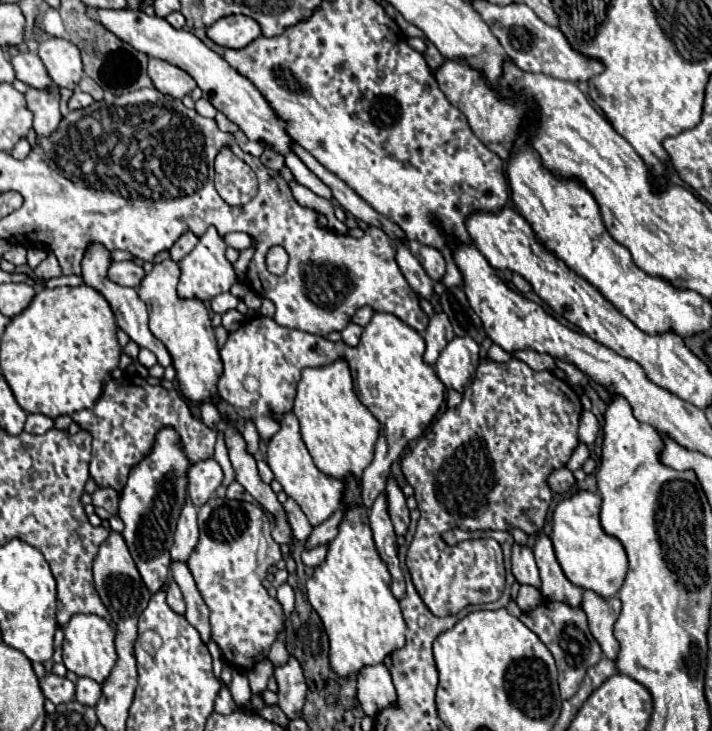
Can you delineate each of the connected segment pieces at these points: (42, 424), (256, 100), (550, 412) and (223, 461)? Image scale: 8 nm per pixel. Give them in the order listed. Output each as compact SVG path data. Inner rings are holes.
M29 414L27 416L25 432L29 432L29 434L45 434L51 428L53 428L53 420L49 416L41 416L41 414Z
M97 8L95 20L99 24L103 24L105 28L109 28L109 32L113 32L119 40L125 40L139 52L143 52L151 58L167 60L169 64L185 70L197 82L197 86L203 90L203 98L209 100L219 112L223 112L231 122L235 122L247 134L249 140L263 140L281 154L287 154L291 150L289 134L285 132L283 124L275 118L271 106L261 96L261 92L191 32L187 32L183 28L177 30L165 18L147 16L141 10L105 10L105 8L99 10Z
M511 358L505 364L483 360L471 386L463 394L463 402L449 408L437 418L431 428L417 440L415 448L401 460L401 470L415 490L421 518L431 520L437 532L451 528L463 530L511 530L521 528L527 534L537 534L543 528L551 490L547 476L555 468L563 468L577 440L577 422L583 412L579 396L573 388L559 380L553 372L535 372L525 362Z
M222 431L217 433L214 458L222 467L224 473L223 482L221 486L219 486L219 488L217 489L217 495L220 498L224 498L227 486L229 486L229 484L233 482L233 480L235 480L235 473L229 459L227 447L225 445L224 432Z

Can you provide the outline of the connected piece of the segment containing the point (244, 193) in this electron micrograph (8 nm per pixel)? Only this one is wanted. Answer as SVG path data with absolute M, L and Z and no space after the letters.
M229 148L221 150L215 160L215 188L219 196L231 204L241 206L255 196L255 174Z

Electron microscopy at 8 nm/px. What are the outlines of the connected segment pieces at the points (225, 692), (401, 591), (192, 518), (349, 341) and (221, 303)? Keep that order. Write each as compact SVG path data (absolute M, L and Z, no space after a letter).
M221 686L219 694L217 694L217 700L215 700L215 712L217 714L231 714L235 708L237 708L237 704L233 702L229 688Z
M389 566L391 574L393 574L393 582L391 582L391 592L397 600L401 600L405 596L405 582L403 582L403 574L397 566Z
M187 498L185 506L181 510L179 522L177 522L177 532L175 532L175 542L171 548L171 560L181 560L185 562L189 554L193 552L195 544L199 540L199 528L197 528L197 506Z
M349 324L349 326L347 326L343 332L341 332L341 336L343 336L343 342L345 342L347 346L355 348L355 346L359 344L361 332L363 332L363 328L361 328L361 326L357 326L357 324Z
M219 294L219 296L215 296L213 300L211 300L211 308L213 308L213 312L215 314L225 314L227 310L231 310L231 308L237 308L237 304L239 304L239 298L235 298L233 294Z

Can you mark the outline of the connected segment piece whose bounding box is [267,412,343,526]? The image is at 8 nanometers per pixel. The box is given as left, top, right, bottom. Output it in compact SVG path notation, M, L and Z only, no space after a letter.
M289 412L289 414L275 414L273 418L279 422L281 428L279 428L279 432L275 436L271 436L267 440L267 464L273 470L275 480L283 486L285 494L289 498L293 498L299 504L299 508L303 510L303 514L309 518L309 522L313 526L317 526L323 520L327 520L341 506L343 482L333 478L333 476L323 474L315 466L315 462L313 462L305 442L301 440L299 422L297 422L293 412Z

